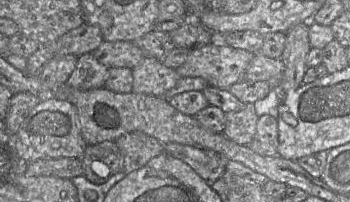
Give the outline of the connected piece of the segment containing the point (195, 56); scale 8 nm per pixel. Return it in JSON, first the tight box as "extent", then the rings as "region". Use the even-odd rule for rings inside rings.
{"extent":[176,39,254,90],"region":[[[216,39],[211,43],[191,49],[184,64],[176,68],[176,71],[181,78],[201,77],[209,86],[228,90],[234,83],[244,79],[254,55],[254,52],[231,47]]]}

